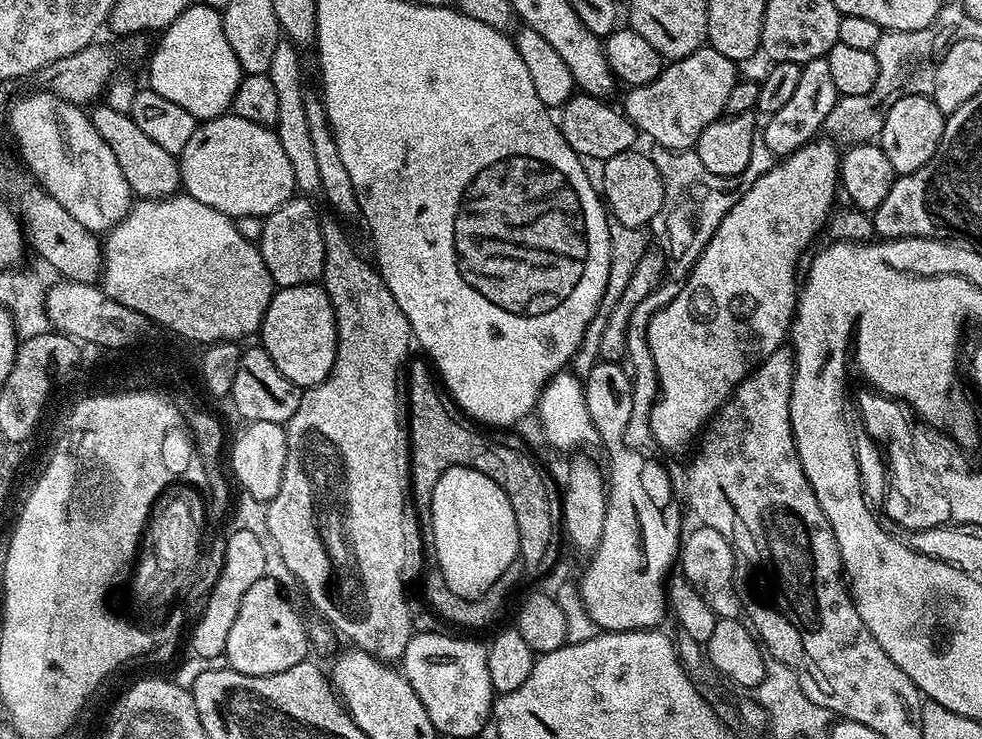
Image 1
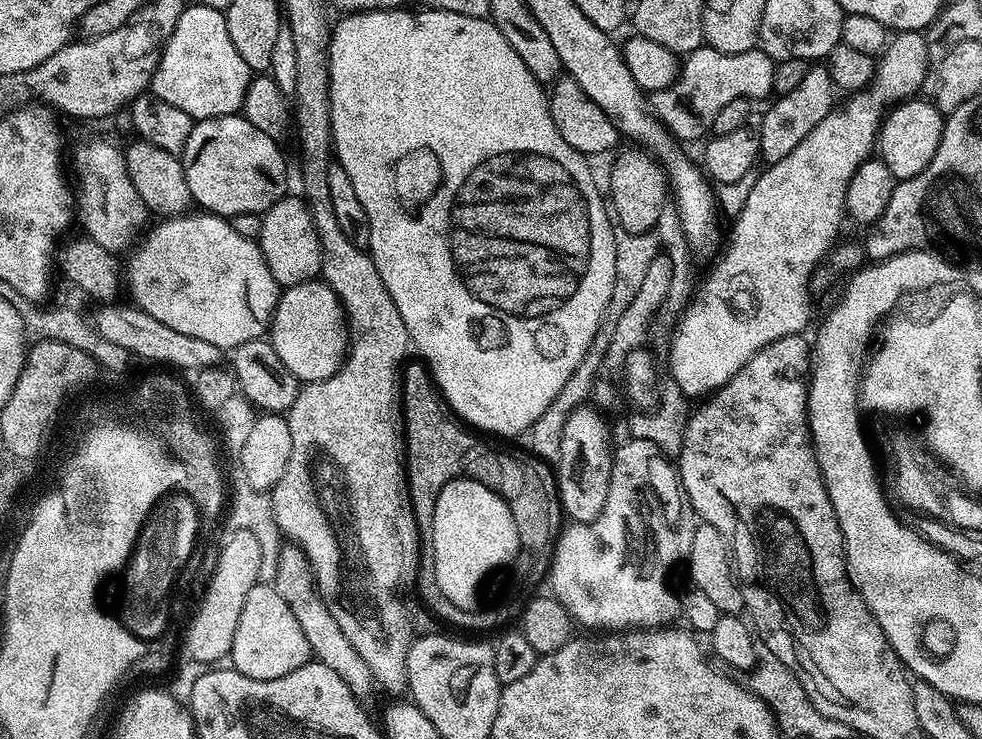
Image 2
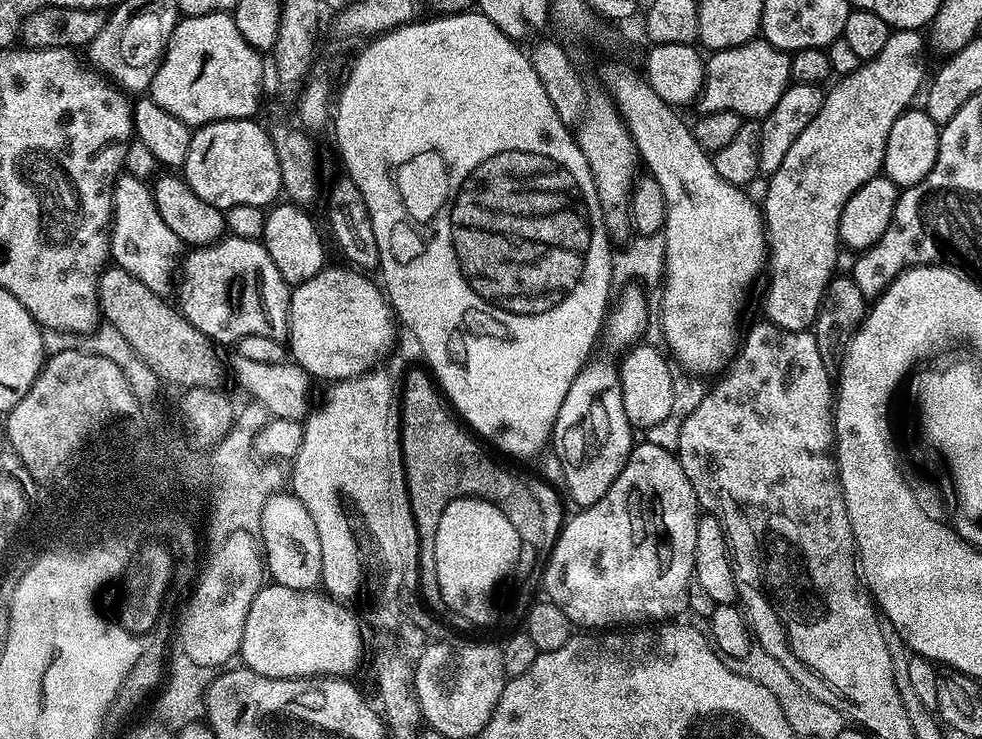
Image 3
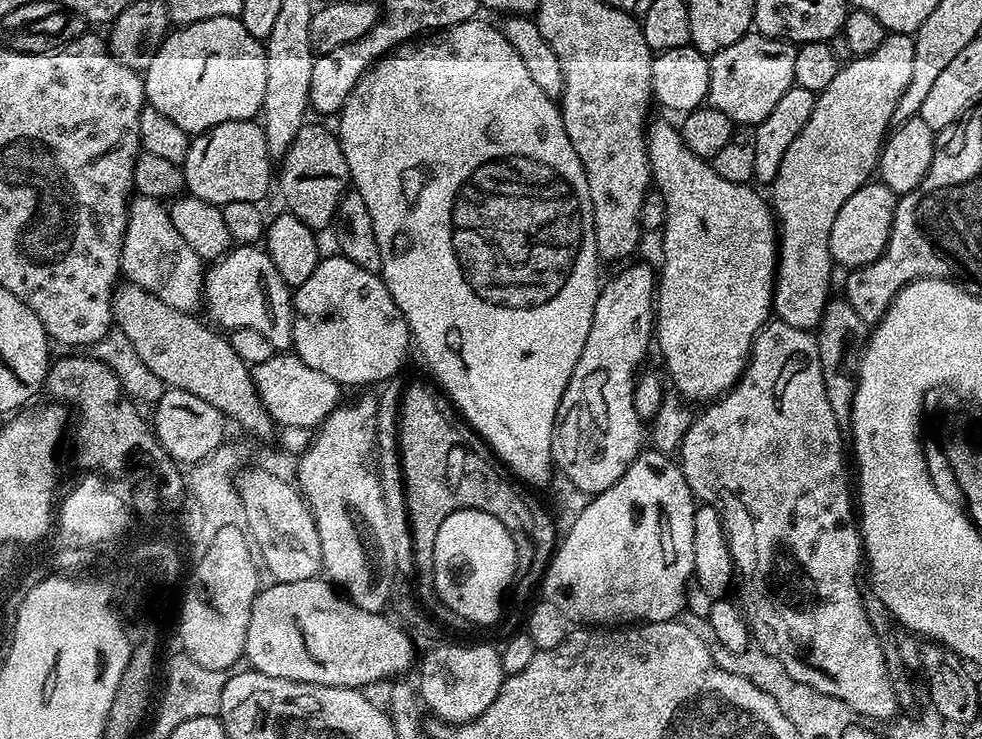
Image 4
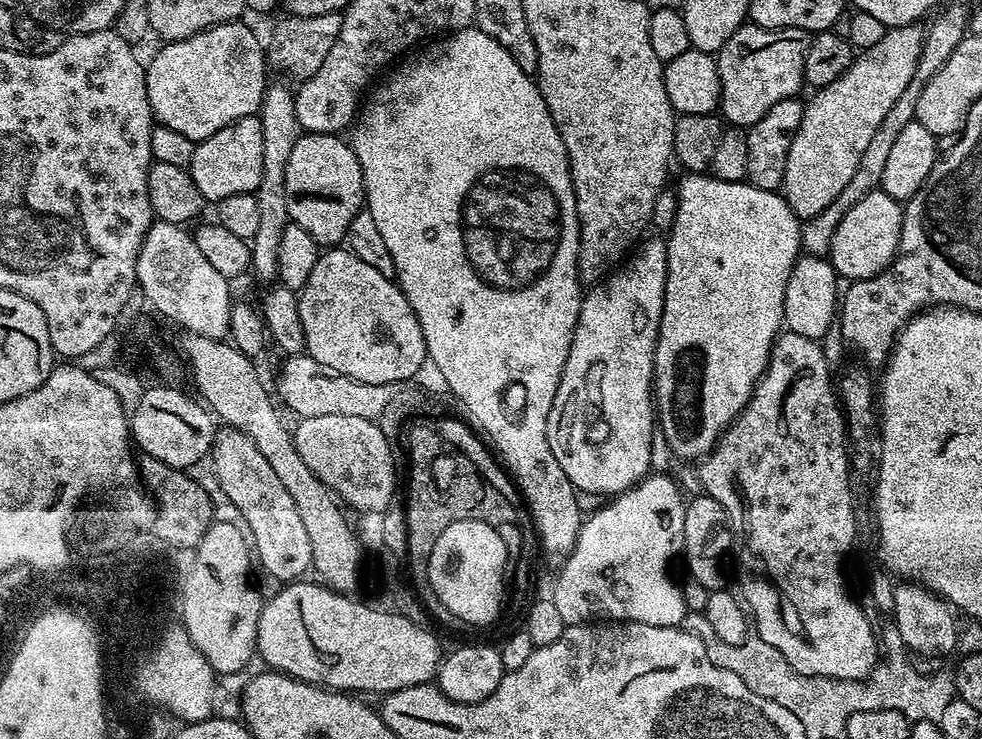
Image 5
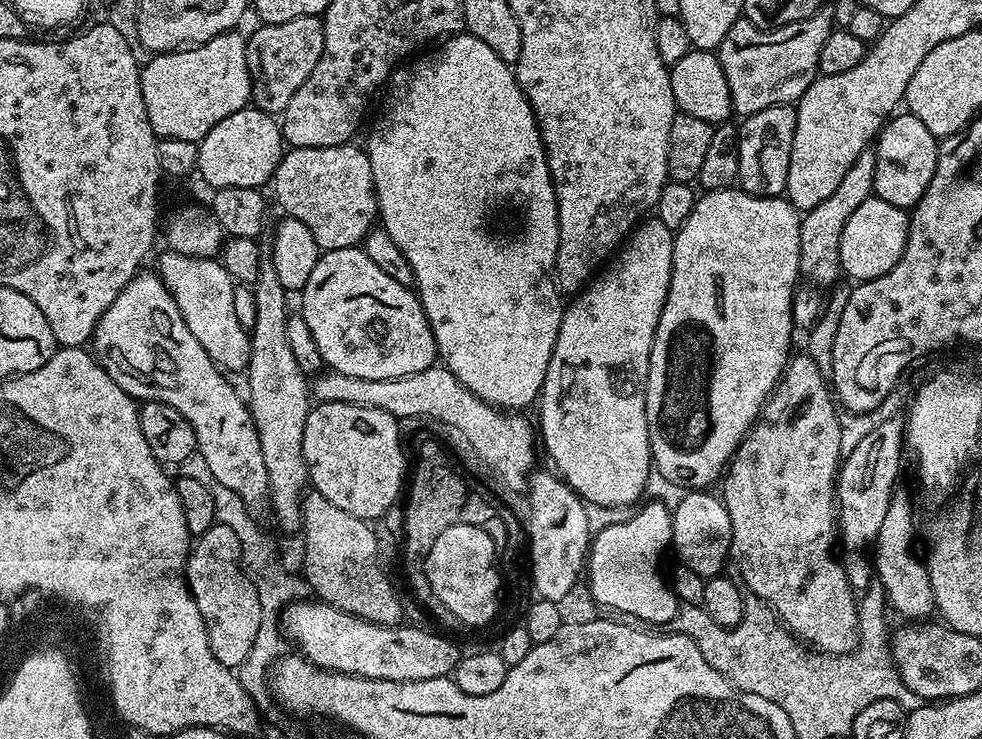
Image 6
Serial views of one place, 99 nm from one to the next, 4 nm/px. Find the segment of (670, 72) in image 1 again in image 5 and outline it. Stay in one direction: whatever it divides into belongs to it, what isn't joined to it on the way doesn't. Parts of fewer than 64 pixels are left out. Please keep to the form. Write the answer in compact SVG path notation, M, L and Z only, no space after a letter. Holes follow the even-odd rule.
M746 22L734 34L730 34L730 38L722 45L719 52L715 53L716 65L718 66L718 78L720 79L720 107L719 115L723 117L729 125L743 128L745 130L752 127L754 122L758 122L758 118L762 118L770 110L770 106L774 106L774 102L782 102L783 100L791 100L797 95L796 92L802 88L804 84L804 59L806 58L806 50L808 49L809 33L798 30L797 28L760 28L757 24Z

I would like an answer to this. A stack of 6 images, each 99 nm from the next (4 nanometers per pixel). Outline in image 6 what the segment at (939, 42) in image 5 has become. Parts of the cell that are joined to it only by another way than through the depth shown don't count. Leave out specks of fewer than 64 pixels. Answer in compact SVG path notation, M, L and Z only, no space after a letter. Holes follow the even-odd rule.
M869 150L854 158L854 166L846 170L842 182L834 189L834 194L826 198L826 202L818 202L818 206L807 209L801 215L798 230L798 254L800 255L800 275L809 285L831 286L841 279L840 243L842 230L846 230L846 222L850 222L850 214L862 206L874 192L874 170L876 169L875 151Z

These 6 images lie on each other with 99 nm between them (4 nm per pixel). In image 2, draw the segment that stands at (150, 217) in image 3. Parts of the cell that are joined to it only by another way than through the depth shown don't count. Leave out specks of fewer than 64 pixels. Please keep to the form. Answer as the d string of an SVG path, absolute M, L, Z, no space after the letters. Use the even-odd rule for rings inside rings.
M92 144L76 154L76 172L80 175L78 216L81 221L84 219L87 239L117 254L127 253L137 243L140 227L150 219L150 211L127 174L124 157L125 153L112 144Z

